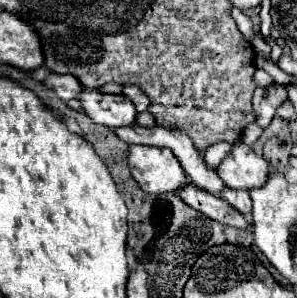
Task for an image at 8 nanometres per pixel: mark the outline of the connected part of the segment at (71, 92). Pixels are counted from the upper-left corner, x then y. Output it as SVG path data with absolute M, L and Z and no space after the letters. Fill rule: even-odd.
M53 74L45 80L45 86L51 88L63 102L77 98L83 92L83 84L71 74Z

